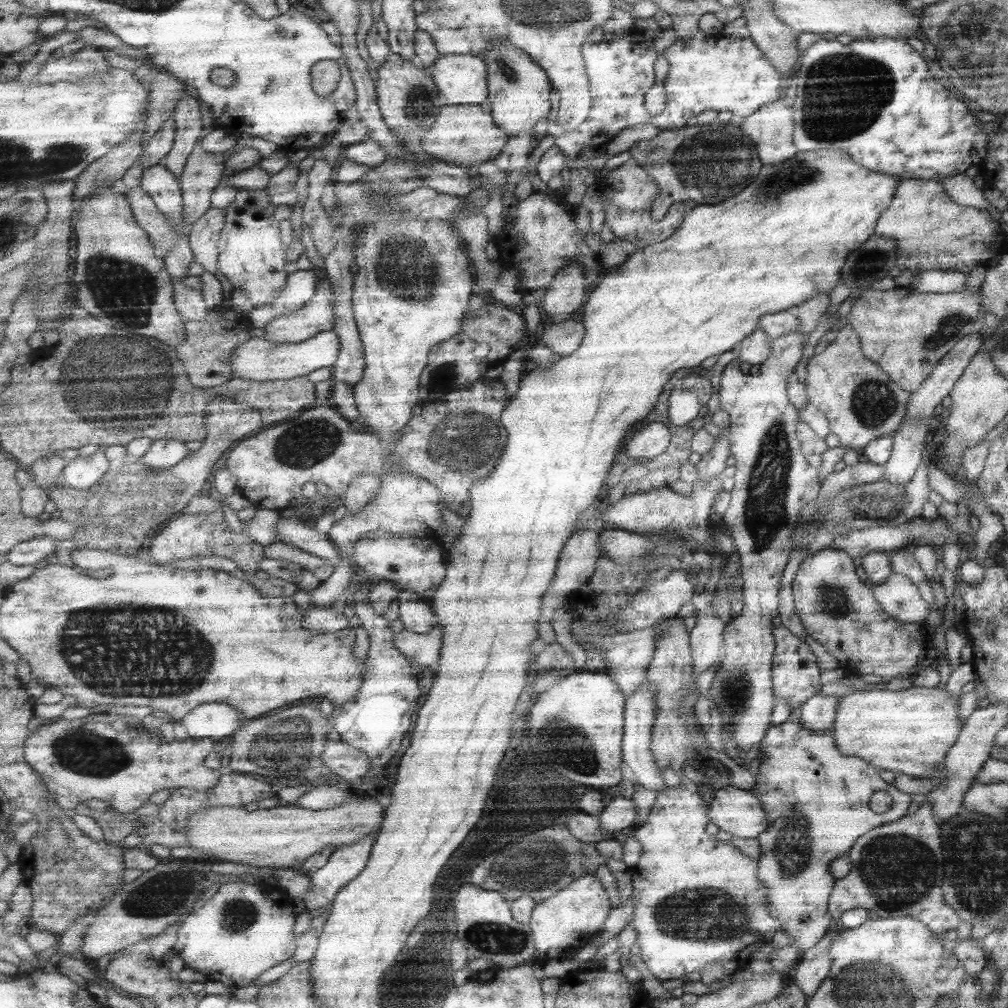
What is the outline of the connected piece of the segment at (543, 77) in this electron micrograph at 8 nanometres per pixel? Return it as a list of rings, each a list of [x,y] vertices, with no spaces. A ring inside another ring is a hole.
[[[497,46],[485,52],[485,62],[489,64],[489,108],[493,120],[509,132],[509,136],[519,136],[521,132],[535,132],[541,118],[553,112],[553,90],[547,72],[533,60],[527,52],[513,46]]]

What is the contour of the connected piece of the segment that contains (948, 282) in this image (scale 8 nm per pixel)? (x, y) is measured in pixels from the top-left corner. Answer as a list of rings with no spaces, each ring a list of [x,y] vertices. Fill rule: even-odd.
[[[927,270],[913,276],[911,290],[931,292],[931,294],[947,294],[959,292],[965,286],[967,274],[959,270]]]

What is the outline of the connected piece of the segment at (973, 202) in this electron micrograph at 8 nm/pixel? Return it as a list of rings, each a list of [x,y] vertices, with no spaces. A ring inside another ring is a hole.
[[[957,174],[949,180],[941,182],[945,196],[951,198],[953,204],[957,206],[965,206],[965,208],[975,208],[985,212],[989,202],[983,198],[983,190],[979,190],[973,182],[973,178],[967,178],[965,174]]]

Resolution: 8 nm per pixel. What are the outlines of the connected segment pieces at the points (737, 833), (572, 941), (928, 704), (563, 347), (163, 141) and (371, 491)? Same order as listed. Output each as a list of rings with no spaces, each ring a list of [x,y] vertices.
[[[733,786],[715,792],[709,816],[723,838],[755,840],[769,828],[769,816],[765,816],[765,806],[757,794]]]
[[[583,876],[581,880],[575,880],[565,888],[563,892],[557,892],[553,898],[543,900],[531,920],[533,928],[533,940],[537,948],[537,960],[551,960],[551,958],[569,958],[583,946],[591,944],[597,932],[603,928],[603,924],[609,920],[613,912],[613,902],[609,896],[609,890],[597,876]]]
[[[911,686],[911,688],[899,690],[899,692],[891,692],[891,690],[855,692],[855,690],[849,690],[845,694],[845,698],[839,702],[837,716],[833,722],[835,746],[841,754],[859,756],[873,768],[889,770],[893,774],[907,774],[913,778],[929,776],[929,772],[933,772],[933,768],[941,766],[947,750],[955,744],[955,738],[961,732],[963,724],[957,720],[957,704],[959,704],[959,698],[949,696],[941,688],[913,688]]]
[[[575,320],[561,322],[557,326],[551,326],[549,330],[543,330],[541,344],[553,348],[561,358],[577,352],[581,342],[585,340],[585,326]]]
[[[169,118],[165,122],[165,126],[151,138],[143,156],[139,158],[141,168],[147,170],[147,168],[163,164],[165,158],[173,152],[173,142],[175,142],[175,122],[173,122],[173,118]]]
[[[371,474],[357,476],[353,480],[353,484],[349,486],[349,490],[343,494],[343,500],[341,500],[341,504],[347,508],[347,512],[349,514],[359,514],[361,510],[365,510],[365,506],[369,502],[373,502],[375,496],[379,494],[381,480],[383,478],[371,476]]]

